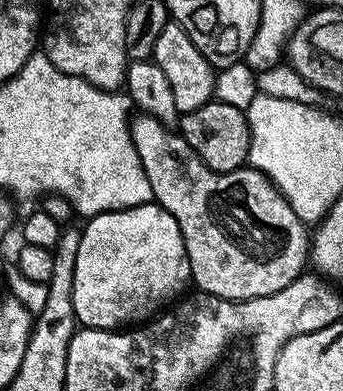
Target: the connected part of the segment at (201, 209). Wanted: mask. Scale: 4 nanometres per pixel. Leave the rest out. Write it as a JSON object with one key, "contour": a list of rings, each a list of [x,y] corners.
{"contour":[[[146,114],[132,119],[131,141],[141,158],[145,178],[149,178],[154,203],[169,210],[169,214],[177,218],[177,226],[181,226],[191,280],[198,291],[226,300],[252,300],[277,294],[277,290],[285,290],[289,282],[304,275],[309,264],[308,225],[293,212],[293,207],[266,174],[250,166],[232,172],[215,172],[201,162],[189,142],[185,142],[174,127]]]}

